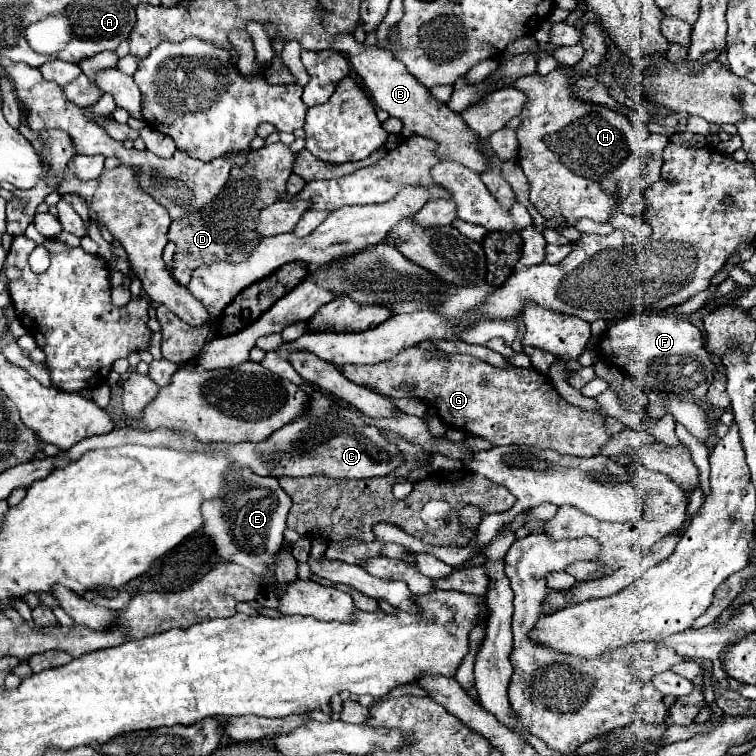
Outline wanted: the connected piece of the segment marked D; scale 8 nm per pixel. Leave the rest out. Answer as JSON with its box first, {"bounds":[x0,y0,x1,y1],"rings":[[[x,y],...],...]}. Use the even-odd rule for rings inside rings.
{"bounds":[168,144,294,286],"rings":[[[272,144],[256,152],[248,152],[246,164],[230,172],[224,190],[208,202],[208,206],[196,214],[172,220],[168,232],[168,240],[176,244],[172,276],[182,286],[190,282],[192,270],[206,266],[208,262],[242,262],[248,258],[248,250],[252,250],[252,246],[262,238],[256,234],[256,214],[286,194],[286,180],[292,174],[292,162],[294,154],[286,144]]]}

